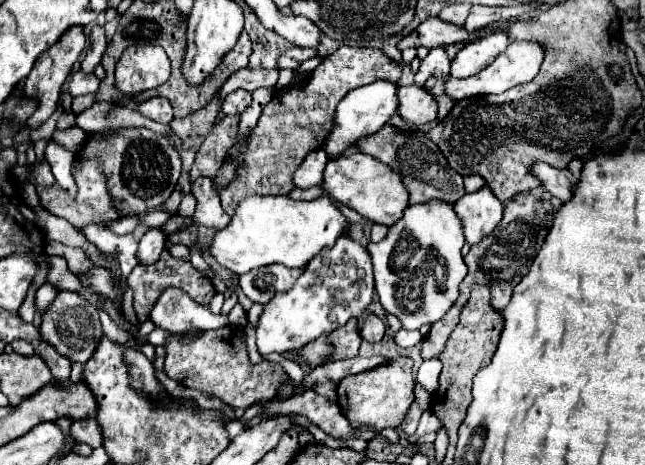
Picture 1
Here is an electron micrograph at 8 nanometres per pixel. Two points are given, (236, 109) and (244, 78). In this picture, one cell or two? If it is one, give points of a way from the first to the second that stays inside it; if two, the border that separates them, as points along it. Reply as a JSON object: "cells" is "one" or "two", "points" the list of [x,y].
{"cells":"two","points":[[220,109],[228,94],[231,94],[232,92],[235,92],[239,89],[246,89],[248,90],[248,92],[252,93]]}

